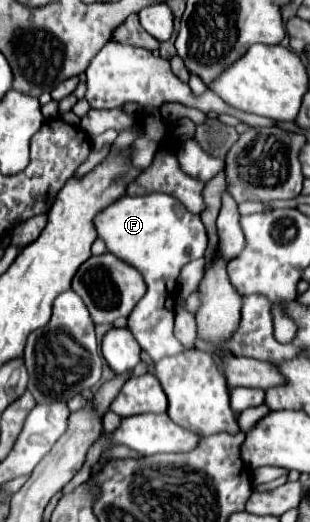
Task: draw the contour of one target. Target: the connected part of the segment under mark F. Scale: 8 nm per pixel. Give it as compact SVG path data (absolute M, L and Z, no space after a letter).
M151 192L135 198L121 196L95 218L95 228L99 238L107 244L107 250L135 266L147 282L147 294L137 302L127 320L127 328L133 332L139 346L153 362L189 350L175 338L175 296L181 268L187 262L201 258L207 248L207 234L201 218L187 212L173 196Z

